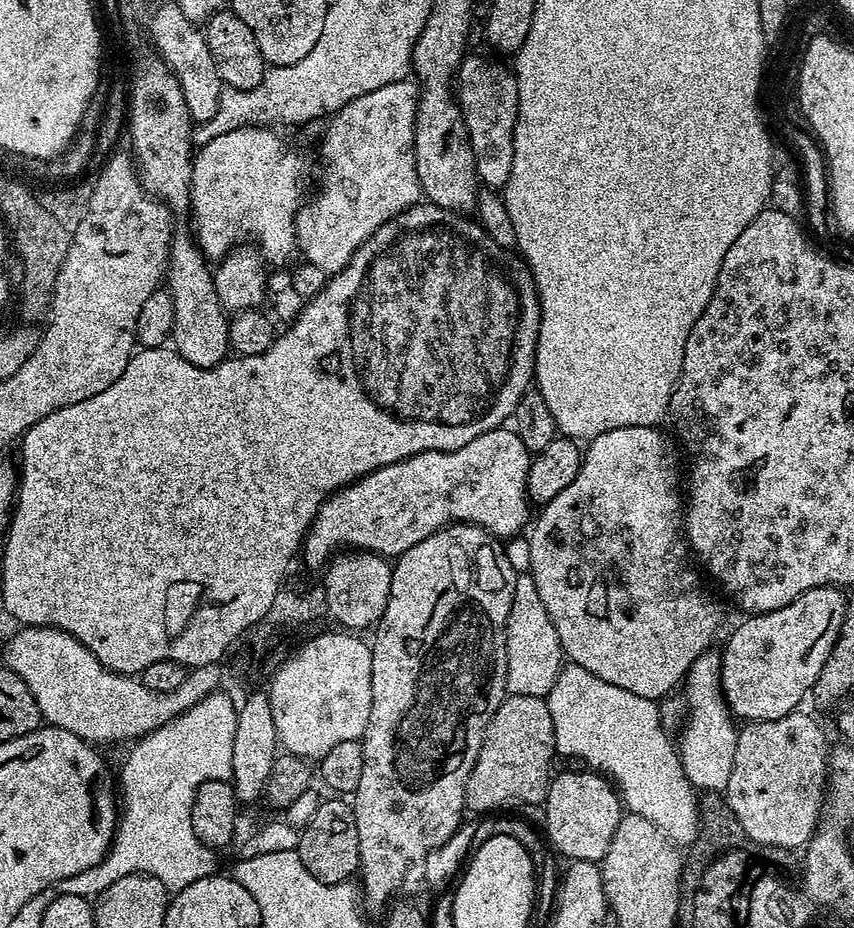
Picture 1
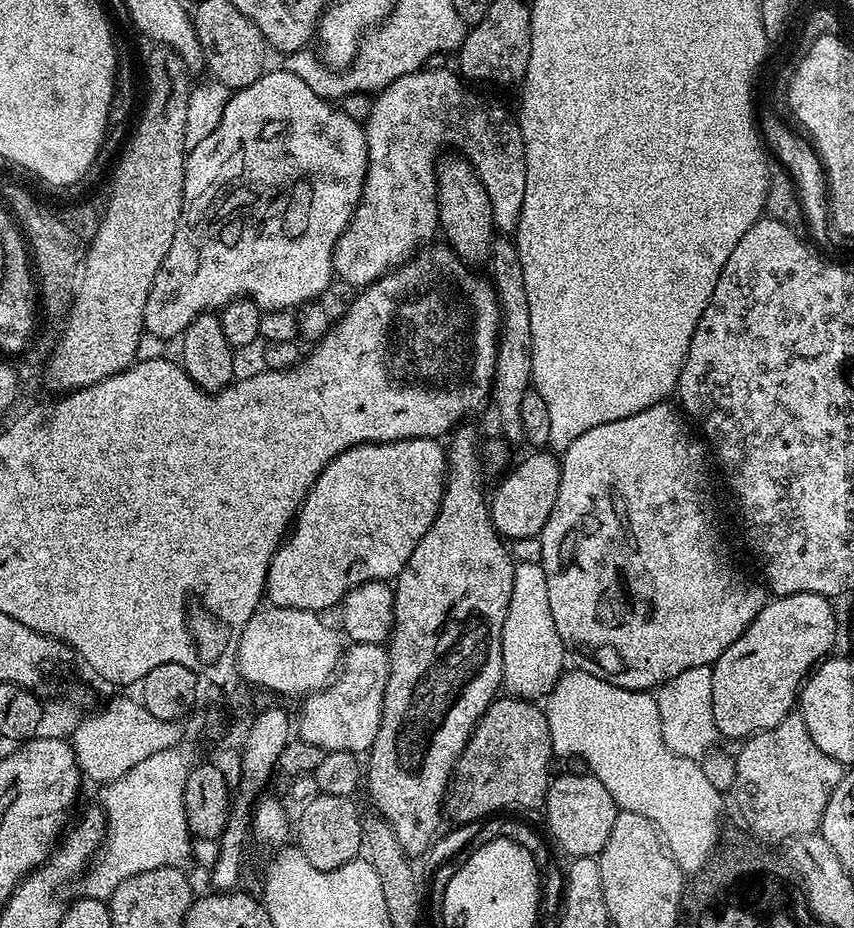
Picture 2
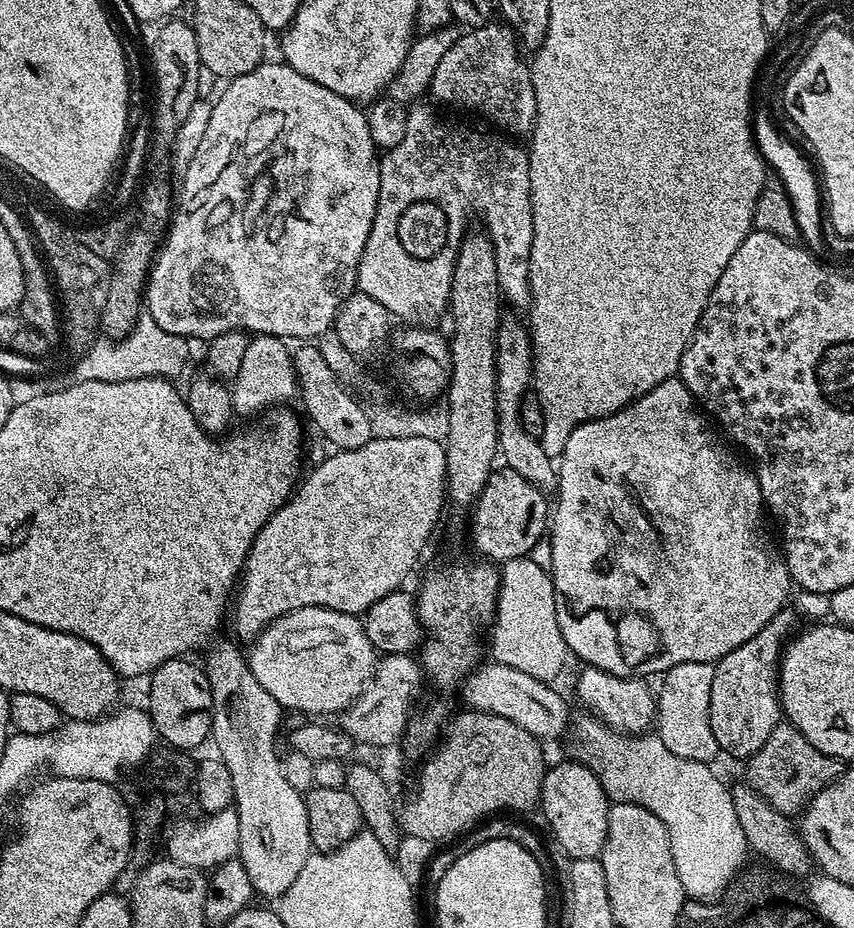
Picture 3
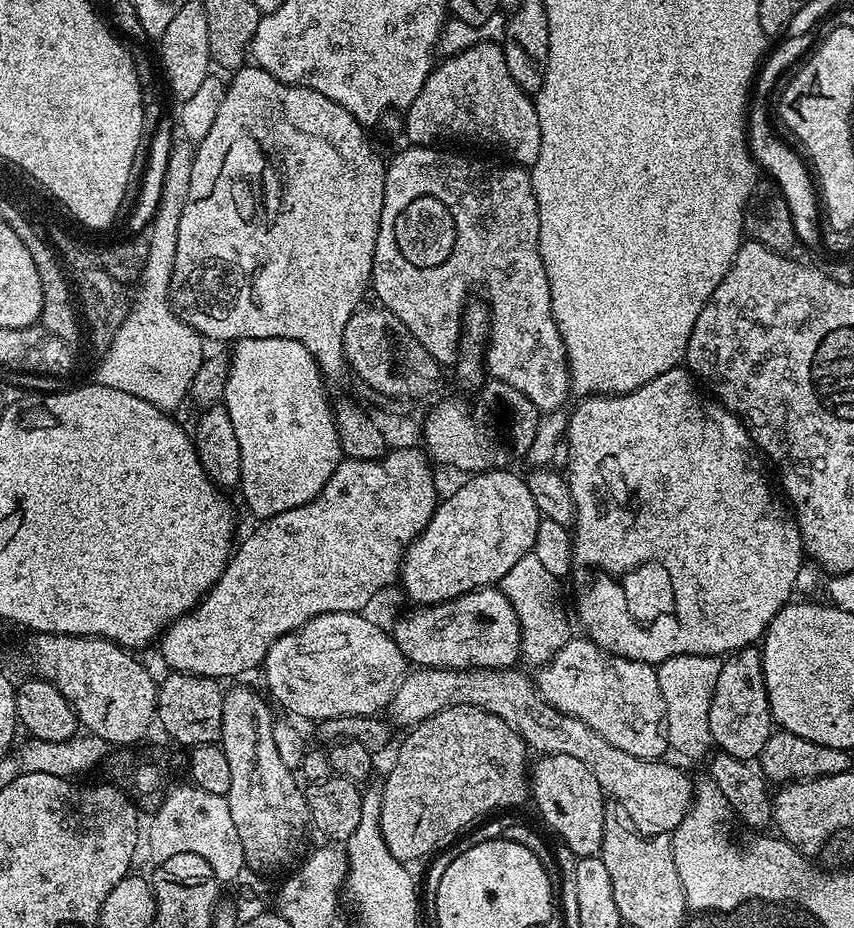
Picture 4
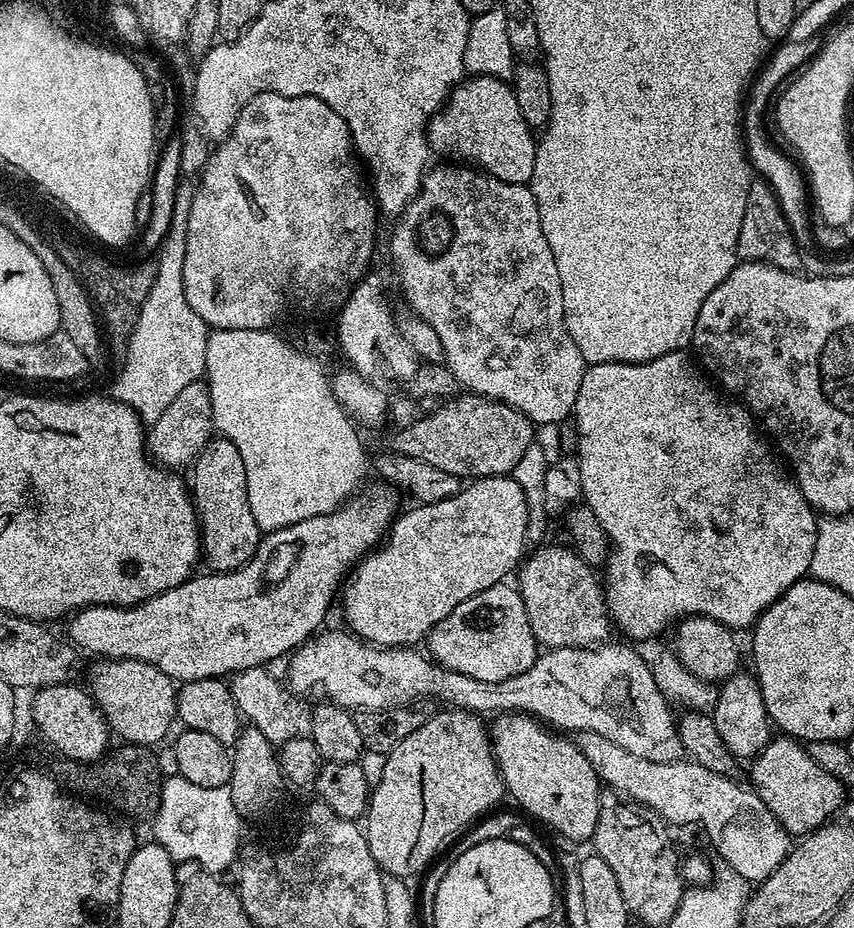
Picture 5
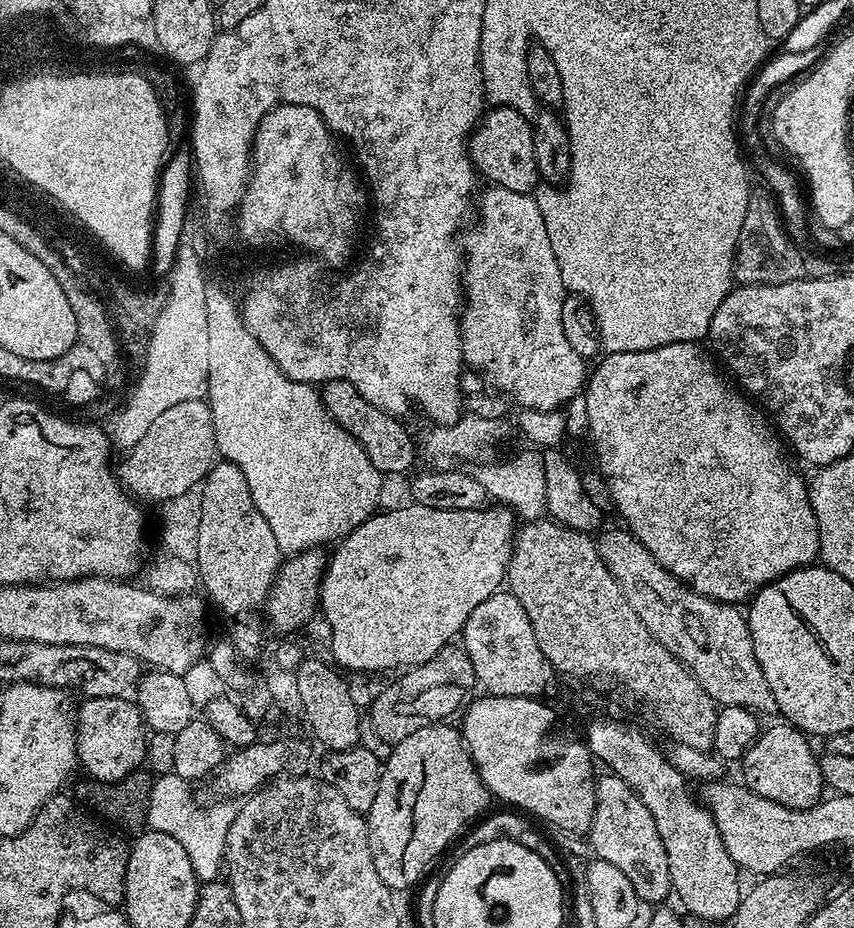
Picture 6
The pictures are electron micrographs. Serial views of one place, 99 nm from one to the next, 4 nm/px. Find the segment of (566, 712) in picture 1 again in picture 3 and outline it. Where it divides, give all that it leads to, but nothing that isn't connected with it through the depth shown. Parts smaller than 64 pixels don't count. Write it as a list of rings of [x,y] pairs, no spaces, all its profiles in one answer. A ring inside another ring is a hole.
[[[587,715],[577,724],[575,721],[570,728],[570,736],[576,739],[576,752],[580,755],[577,757],[600,779],[609,801],[618,804],[630,802],[642,806],[654,813],[668,827],[670,854],[674,858],[678,882],[682,882],[685,897],[703,900],[706,895],[719,891],[725,880],[728,880],[728,876],[736,879],[738,873],[745,867],[744,855],[749,855],[750,849],[742,834],[742,826],[738,826],[738,813],[734,810],[732,788],[724,785],[711,772],[712,768],[707,763],[687,761],[686,758],[680,758],[666,750],[662,738],[657,734],[625,734],[605,724],[595,715]]]

